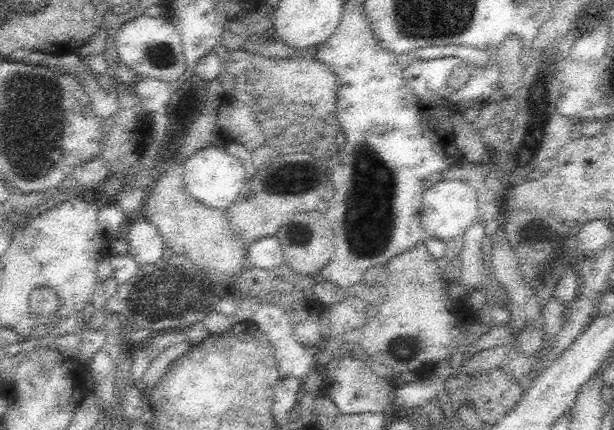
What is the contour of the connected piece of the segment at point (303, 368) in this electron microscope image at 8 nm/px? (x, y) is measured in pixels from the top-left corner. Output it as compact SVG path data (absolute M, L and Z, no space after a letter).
M259 302L250 321L257 324L273 346L281 378L305 379L310 371L317 368L315 350L308 349L295 340L295 327L283 308Z

